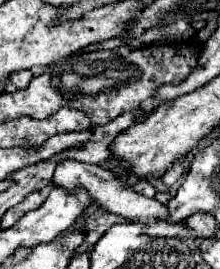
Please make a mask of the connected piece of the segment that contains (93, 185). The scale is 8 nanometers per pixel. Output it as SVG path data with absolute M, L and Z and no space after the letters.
M65 160L55 168L55 176L53 176L53 186L61 186L65 190L75 190L75 188L87 188L89 194L93 196L95 204L101 206L103 210L109 210L111 214L119 214L125 220L131 222L141 222L147 226L149 234L157 234L157 236L187 236L193 240L195 246L201 244L199 238L195 238L195 234L181 222L181 224L171 224L167 222L167 208L163 204L159 204L155 198L145 198L141 194L137 194L135 190L131 190L121 178L113 176L109 170L101 168L101 166L93 166L93 164L83 164L83 162L75 162L75 160Z

